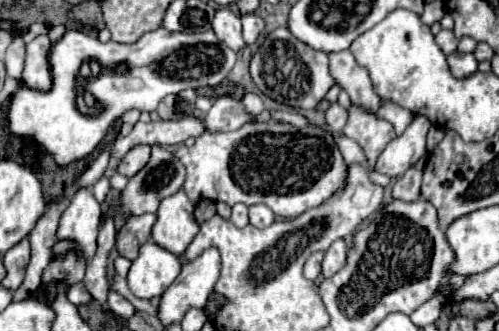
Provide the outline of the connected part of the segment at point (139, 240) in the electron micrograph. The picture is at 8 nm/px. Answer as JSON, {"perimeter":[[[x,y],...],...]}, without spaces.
{"perimeter":[[[146,213],[142,217],[128,217],[116,237],[116,249],[122,257],[138,257],[138,249],[150,239],[150,229],[154,225],[154,215]]]}

